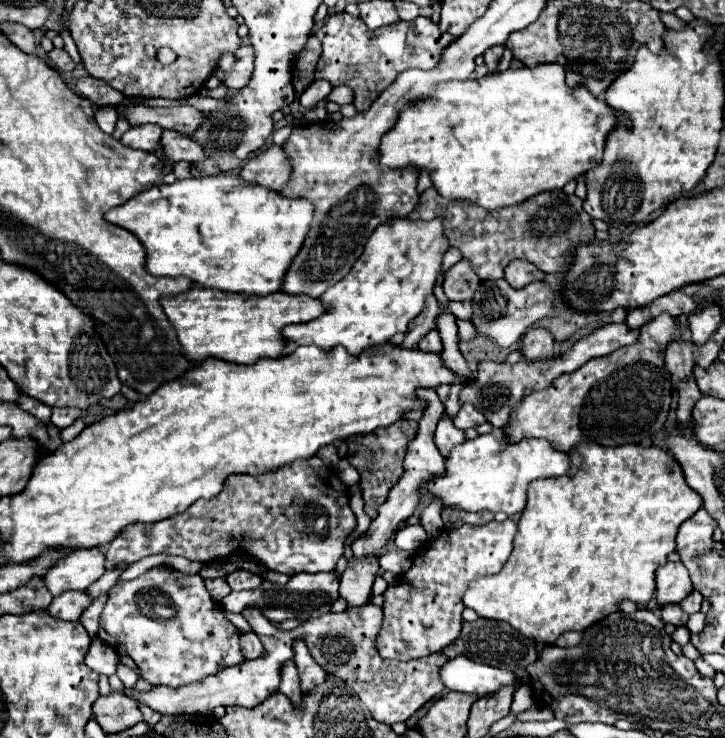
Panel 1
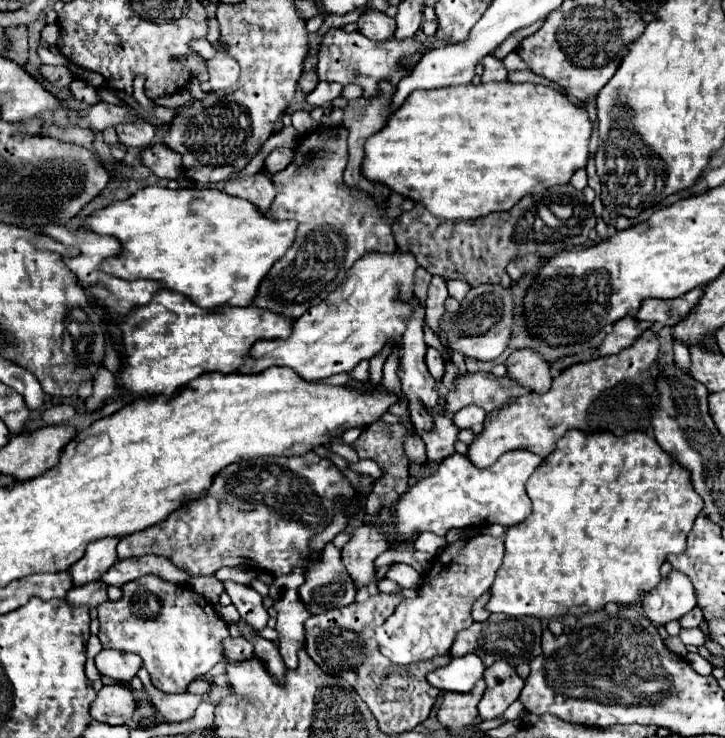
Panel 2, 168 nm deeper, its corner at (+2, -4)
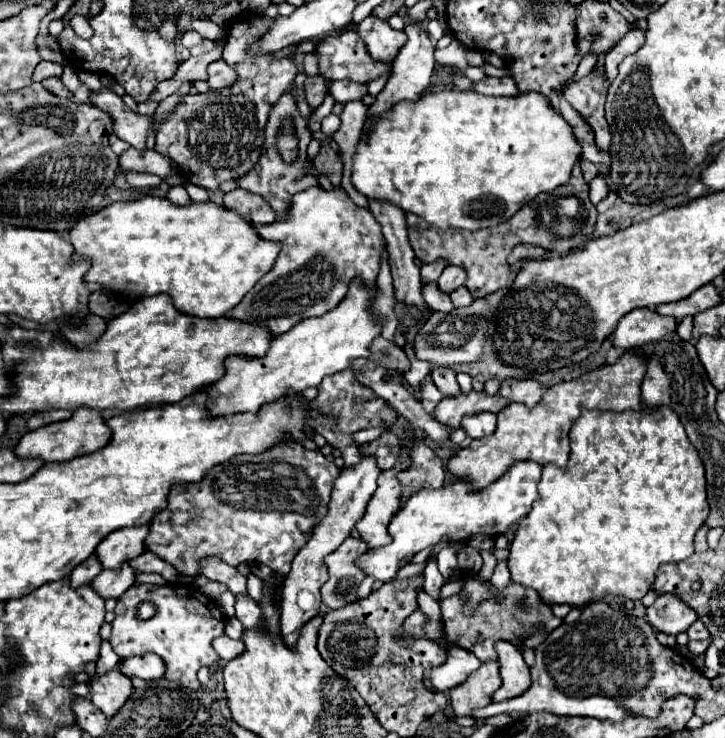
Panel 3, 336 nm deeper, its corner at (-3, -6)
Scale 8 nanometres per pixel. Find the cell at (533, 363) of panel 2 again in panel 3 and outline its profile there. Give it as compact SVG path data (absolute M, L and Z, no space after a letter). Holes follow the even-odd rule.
M506 378L500 386L500 396L508 398L510 402L522 402L526 406L536 406L542 400L546 386L542 386L534 378Z

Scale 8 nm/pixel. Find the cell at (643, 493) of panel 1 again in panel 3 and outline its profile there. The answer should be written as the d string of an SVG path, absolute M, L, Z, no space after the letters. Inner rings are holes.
M660 408L652 412L602 412L602 410L584 410L584 414L576 420L576 424L570 430L570 458L564 468L560 466L544 466L542 468L542 478L538 484L538 494L540 498L534 502L532 512L524 516L518 524L518 530L514 534L514 540L510 544L510 554L508 554L508 568L512 582L522 584L526 588L532 588L544 598L548 606L554 604L570 604L570 606L582 606L592 600L604 598L608 594L614 596L626 596L630 600L640 600L654 584L656 570L662 562L680 562L686 560L694 554L694 534L698 528L706 522L708 518L708 502L706 502L706 478L704 478L704 466L702 460L698 458L698 452L690 444L684 426L678 420L678 414Z

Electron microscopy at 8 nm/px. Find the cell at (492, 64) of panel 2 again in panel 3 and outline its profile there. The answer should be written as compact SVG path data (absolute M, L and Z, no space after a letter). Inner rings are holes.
M486 76L482 82L474 84L474 90L488 96L516 96L518 94L518 88L510 76L502 76L502 78Z

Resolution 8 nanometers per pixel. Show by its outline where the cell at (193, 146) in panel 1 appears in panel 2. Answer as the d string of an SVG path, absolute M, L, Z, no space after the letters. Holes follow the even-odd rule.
M151 144L145 148L141 152L141 164L147 166L157 178L177 180L181 176L181 156L165 144Z

